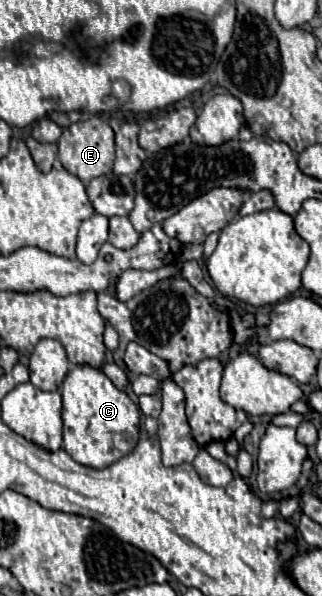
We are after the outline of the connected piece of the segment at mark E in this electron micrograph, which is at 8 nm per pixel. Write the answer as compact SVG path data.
M98 116L64 128L62 136L58 140L58 160L70 174L78 176L84 182L112 172L112 164L114 164L114 132L112 132L112 128Z

